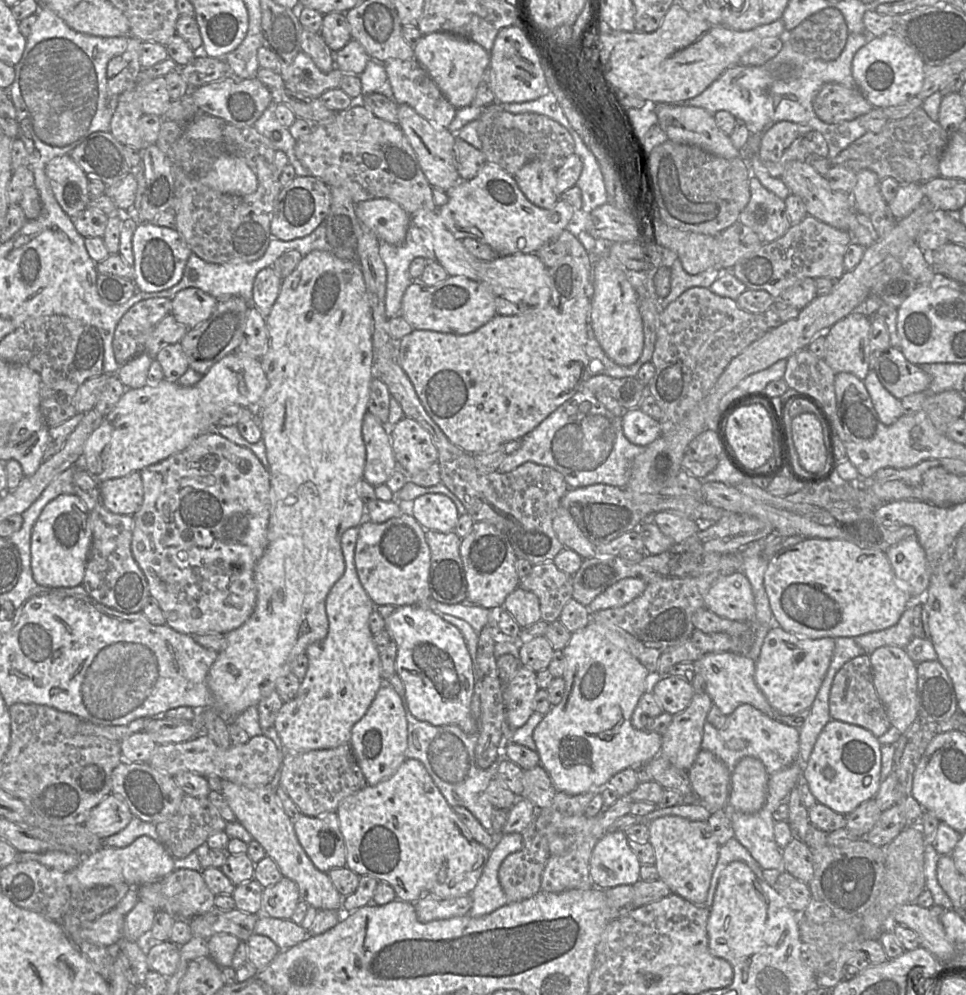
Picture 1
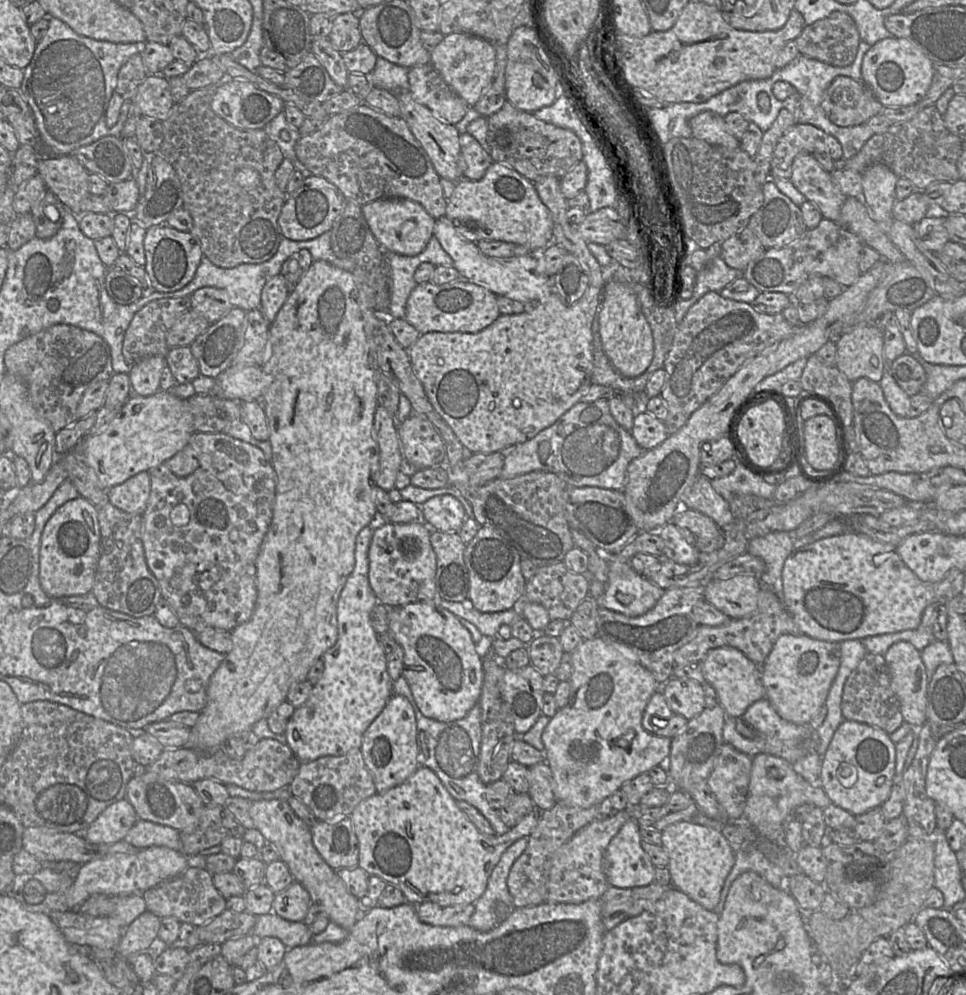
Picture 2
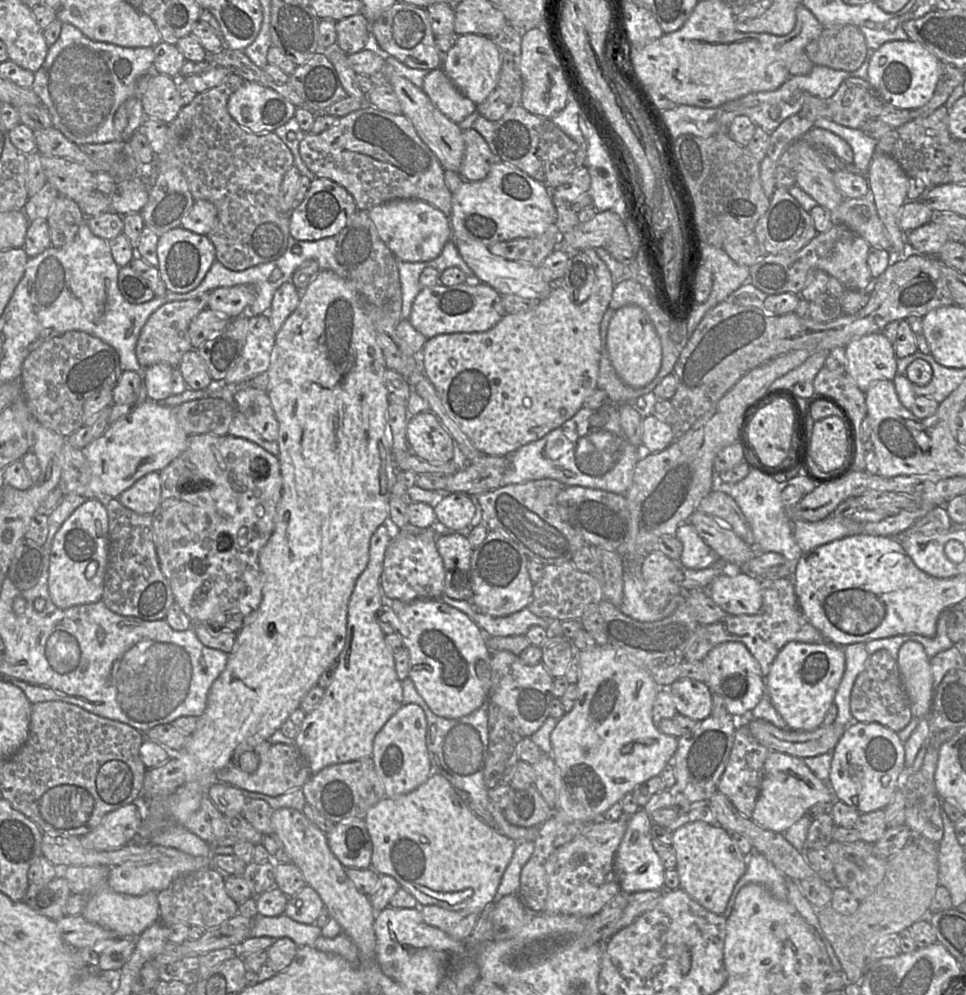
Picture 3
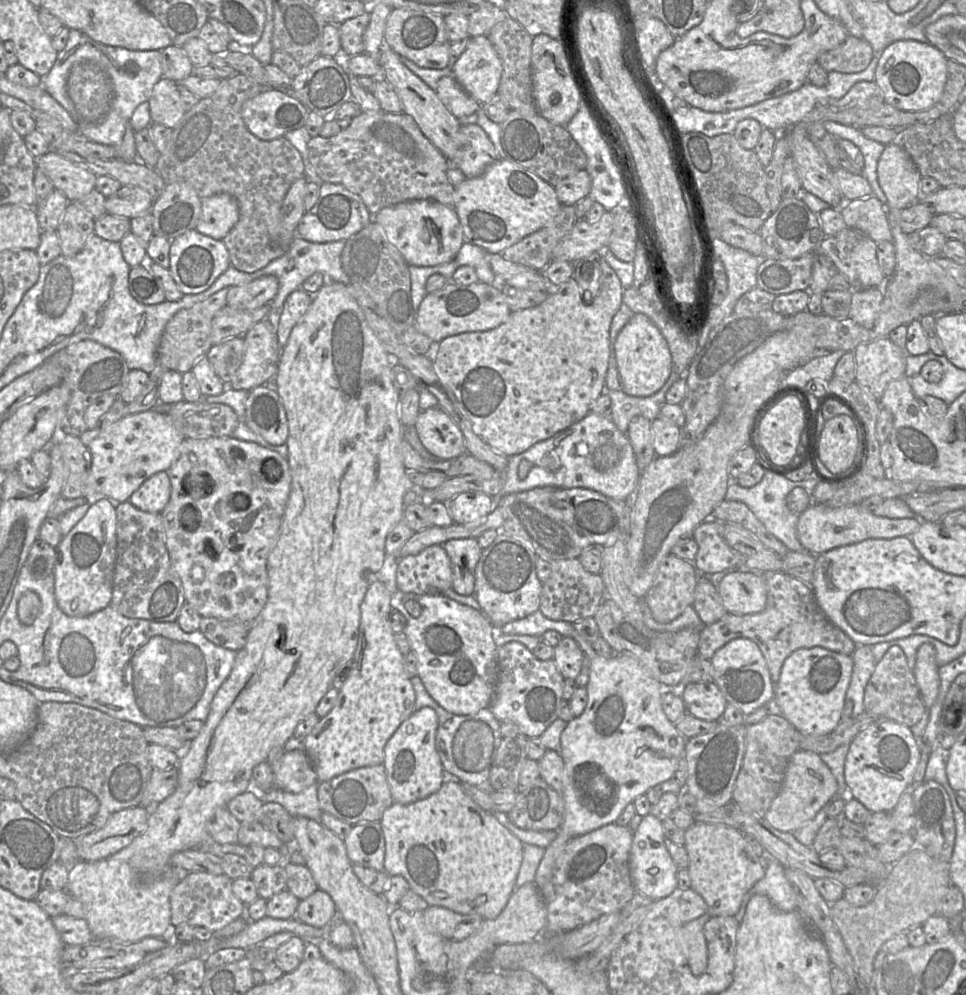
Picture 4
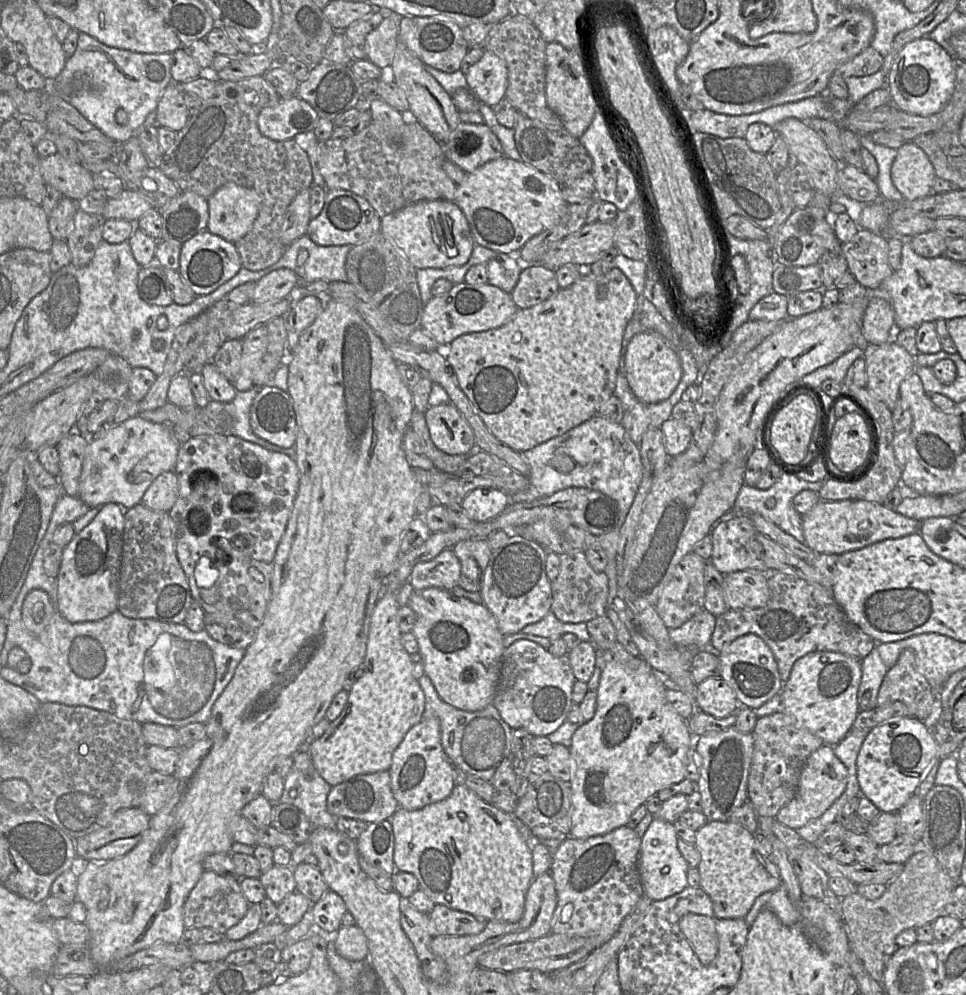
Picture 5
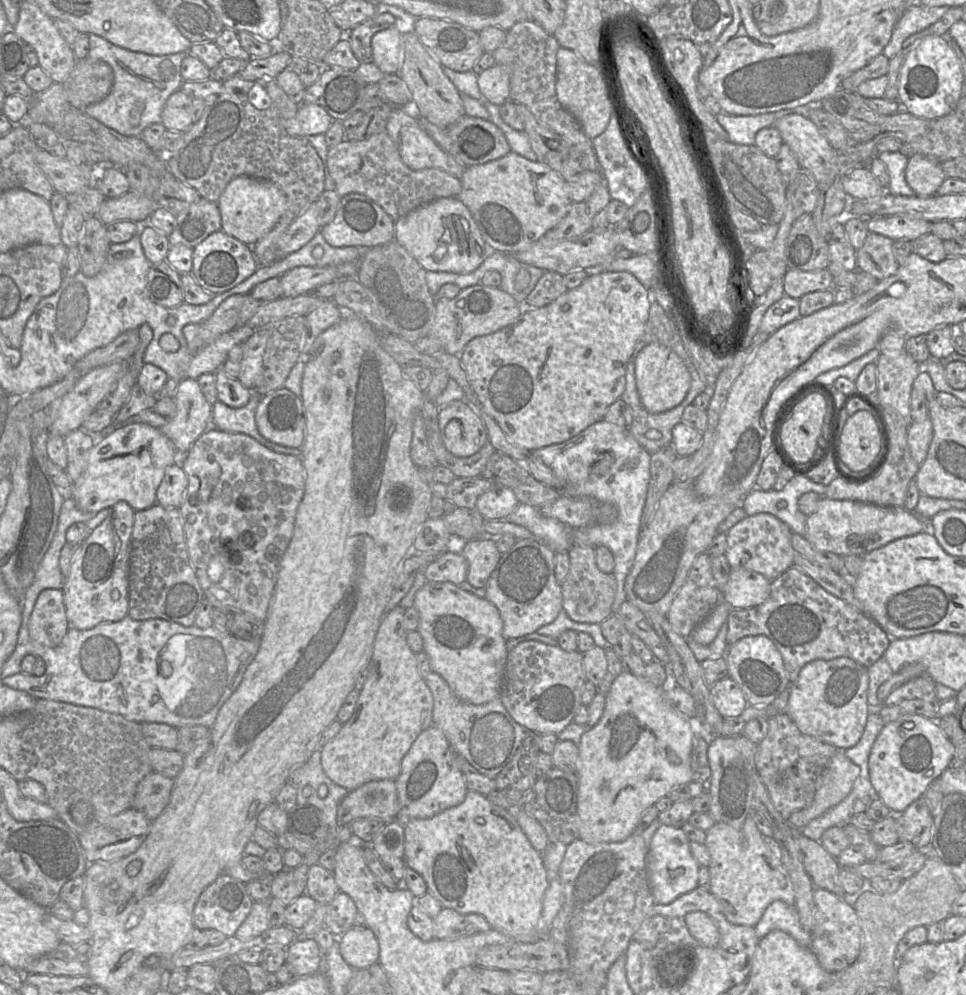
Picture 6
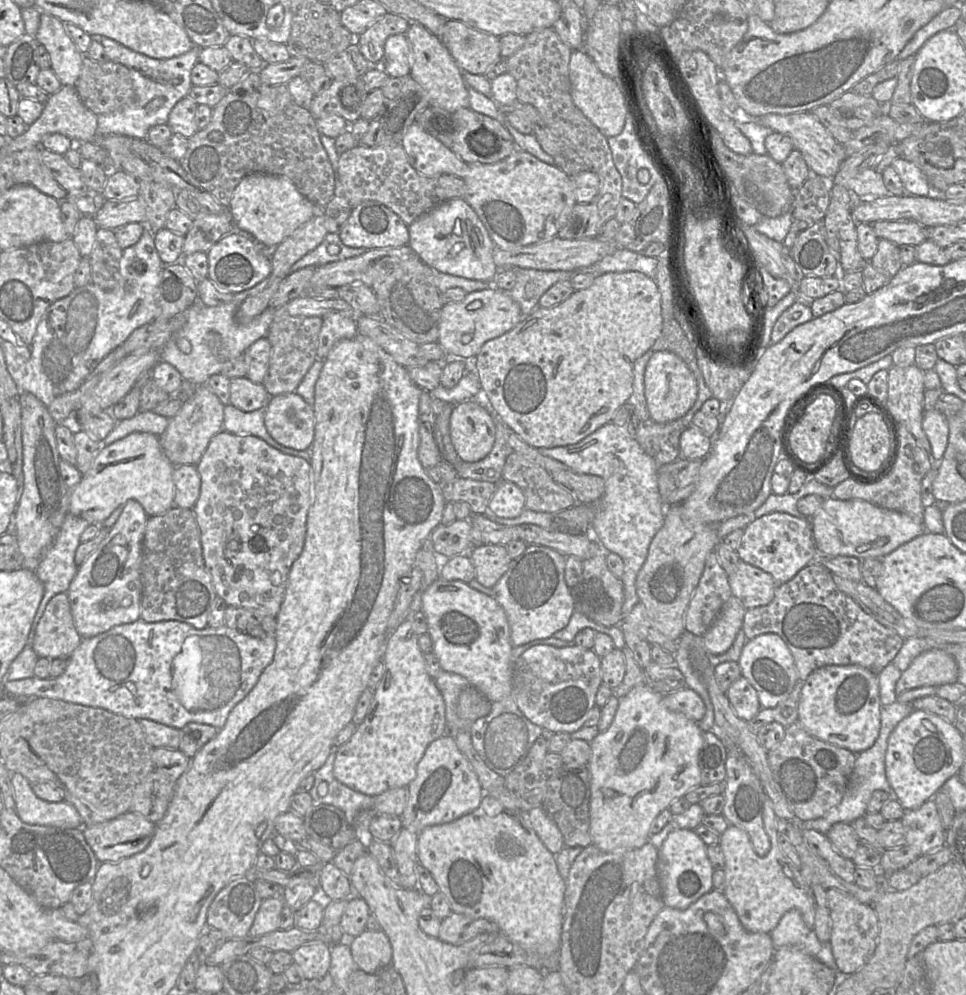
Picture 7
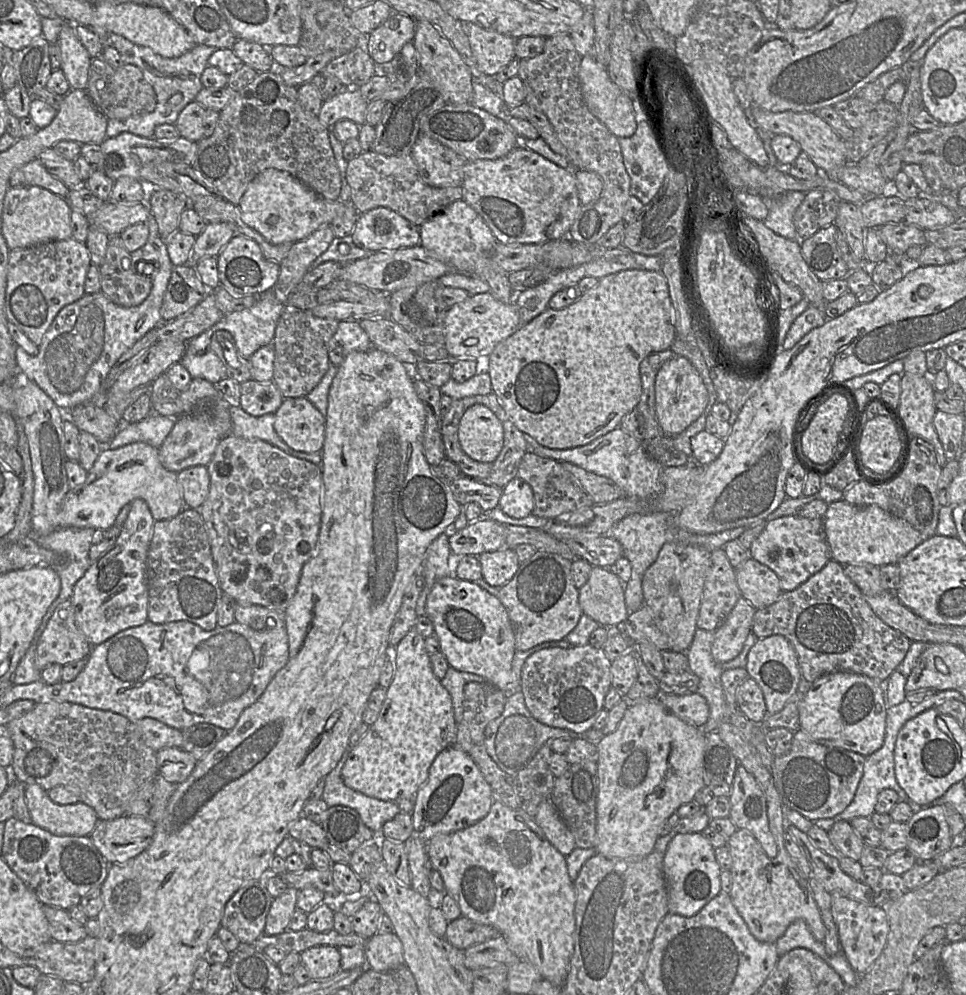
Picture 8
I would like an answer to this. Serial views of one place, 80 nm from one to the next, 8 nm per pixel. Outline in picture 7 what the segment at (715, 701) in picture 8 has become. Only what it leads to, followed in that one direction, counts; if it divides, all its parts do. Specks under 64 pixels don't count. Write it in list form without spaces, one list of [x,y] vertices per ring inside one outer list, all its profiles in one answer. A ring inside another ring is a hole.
[[[740,630],[732,646],[723,654],[709,653],[703,644],[702,636],[688,631],[684,631],[683,636],[677,640],[679,640],[675,651],[677,668],[683,673],[687,687],[694,690],[705,703],[706,713],[699,722],[701,730],[711,731],[714,725],[714,708],[702,680],[702,672],[711,665],[714,667],[722,662],[738,662],[747,639]]]

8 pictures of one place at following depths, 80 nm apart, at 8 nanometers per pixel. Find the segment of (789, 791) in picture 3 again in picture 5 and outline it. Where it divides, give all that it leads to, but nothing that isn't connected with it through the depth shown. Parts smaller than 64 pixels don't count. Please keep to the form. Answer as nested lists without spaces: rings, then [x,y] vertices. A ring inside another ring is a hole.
[[[833,746],[814,751],[803,767],[794,797],[775,816],[775,820],[797,830],[820,817],[844,792],[848,779],[846,766],[836,757]]]

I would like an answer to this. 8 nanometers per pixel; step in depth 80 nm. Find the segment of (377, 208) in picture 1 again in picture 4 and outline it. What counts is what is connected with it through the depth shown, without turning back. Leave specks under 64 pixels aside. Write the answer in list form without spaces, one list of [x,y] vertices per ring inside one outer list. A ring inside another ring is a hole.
[[[410,200],[384,207],[373,215],[388,242],[412,266],[436,266],[450,262],[465,243],[459,218],[452,206],[433,200]]]

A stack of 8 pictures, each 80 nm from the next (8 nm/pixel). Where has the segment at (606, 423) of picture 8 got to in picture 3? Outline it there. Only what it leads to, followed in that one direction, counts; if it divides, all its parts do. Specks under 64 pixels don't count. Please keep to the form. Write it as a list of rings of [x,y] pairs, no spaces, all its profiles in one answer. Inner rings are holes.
[[[594,248],[585,249],[583,252],[590,259],[595,271],[594,286],[590,295],[583,302],[575,302],[566,289],[560,285],[553,285],[548,296],[534,308],[525,312],[506,313],[492,328],[483,332],[439,334],[427,339],[422,351],[419,353],[421,369],[436,389],[447,415],[456,422],[473,446],[484,455],[510,455],[523,445],[543,438],[573,417],[597,388],[599,361],[601,358],[600,324],[612,300],[615,281],[606,263],[598,256]]]

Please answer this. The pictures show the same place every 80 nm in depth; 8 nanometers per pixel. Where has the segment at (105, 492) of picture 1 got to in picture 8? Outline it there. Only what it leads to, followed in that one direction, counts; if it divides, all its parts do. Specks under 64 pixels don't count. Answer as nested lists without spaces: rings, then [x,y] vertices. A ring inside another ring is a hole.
[[[193,466],[177,473],[185,506],[198,509],[208,496],[210,476],[207,466]]]

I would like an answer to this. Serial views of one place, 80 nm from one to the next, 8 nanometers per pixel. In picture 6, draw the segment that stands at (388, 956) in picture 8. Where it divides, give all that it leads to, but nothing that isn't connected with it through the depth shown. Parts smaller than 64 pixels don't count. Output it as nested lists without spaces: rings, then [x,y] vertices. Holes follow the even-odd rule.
[[[353,925],[337,939],[345,961],[355,970],[378,963],[379,942],[371,929]]]

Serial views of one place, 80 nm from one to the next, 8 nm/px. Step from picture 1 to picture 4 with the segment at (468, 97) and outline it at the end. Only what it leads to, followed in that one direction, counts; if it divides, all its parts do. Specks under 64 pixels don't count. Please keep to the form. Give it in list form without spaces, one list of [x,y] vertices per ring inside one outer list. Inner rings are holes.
[[[487,36],[469,37],[463,53],[457,58],[450,56],[448,67],[452,70],[453,78],[481,105],[489,102],[497,94],[503,67],[501,59]]]

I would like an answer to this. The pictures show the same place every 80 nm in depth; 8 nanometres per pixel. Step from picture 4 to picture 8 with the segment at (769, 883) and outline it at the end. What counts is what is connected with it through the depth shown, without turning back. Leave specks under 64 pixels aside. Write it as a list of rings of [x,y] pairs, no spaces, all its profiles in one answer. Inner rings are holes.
[[[798,919],[791,923],[785,933],[776,941],[776,949],[779,956],[790,950],[808,949],[827,962],[829,955],[823,942],[818,941],[804,920]]]

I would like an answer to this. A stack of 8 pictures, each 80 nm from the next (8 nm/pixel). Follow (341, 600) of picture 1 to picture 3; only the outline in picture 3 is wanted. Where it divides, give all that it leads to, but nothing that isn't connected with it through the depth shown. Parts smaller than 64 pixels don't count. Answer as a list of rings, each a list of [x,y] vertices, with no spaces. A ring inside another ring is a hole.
[[[388,518],[370,540],[369,562],[356,581],[348,603],[345,645],[329,685],[318,706],[306,713],[294,744],[308,762],[312,774],[323,768],[371,758],[373,741],[386,722],[402,707],[403,688],[395,670],[394,655],[385,643],[377,612],[385,605],[380,587],[385,551],[400,529]]]

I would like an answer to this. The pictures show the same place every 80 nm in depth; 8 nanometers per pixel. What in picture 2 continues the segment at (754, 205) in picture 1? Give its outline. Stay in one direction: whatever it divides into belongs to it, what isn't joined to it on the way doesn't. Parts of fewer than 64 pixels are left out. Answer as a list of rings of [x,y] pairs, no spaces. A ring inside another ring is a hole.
[[[772,180],[761,185],[761,189],[763,205],[751,216],[747,227],[765,249],[787,247],[808,230],[802,211]]]

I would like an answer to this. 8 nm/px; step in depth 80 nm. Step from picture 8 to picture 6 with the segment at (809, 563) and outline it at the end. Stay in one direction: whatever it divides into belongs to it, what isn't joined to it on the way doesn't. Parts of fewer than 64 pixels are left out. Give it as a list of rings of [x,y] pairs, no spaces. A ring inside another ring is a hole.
[[[769,513],[748,515],[726,532],[727,547],[724,552],[731,568],[744,568],[764,575],[773,581],[793,566],[796,554],[792,546],[790,527]]]

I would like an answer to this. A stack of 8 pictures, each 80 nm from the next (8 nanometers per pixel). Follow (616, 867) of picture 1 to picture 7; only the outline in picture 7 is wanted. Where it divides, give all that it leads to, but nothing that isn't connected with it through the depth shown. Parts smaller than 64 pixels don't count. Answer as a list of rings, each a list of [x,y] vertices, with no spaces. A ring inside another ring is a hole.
[[[673,830],[658,851],[658,877],[666,906],[684,910],[713,890],[714,867],[707,855],[707,845],[693,830]]]

